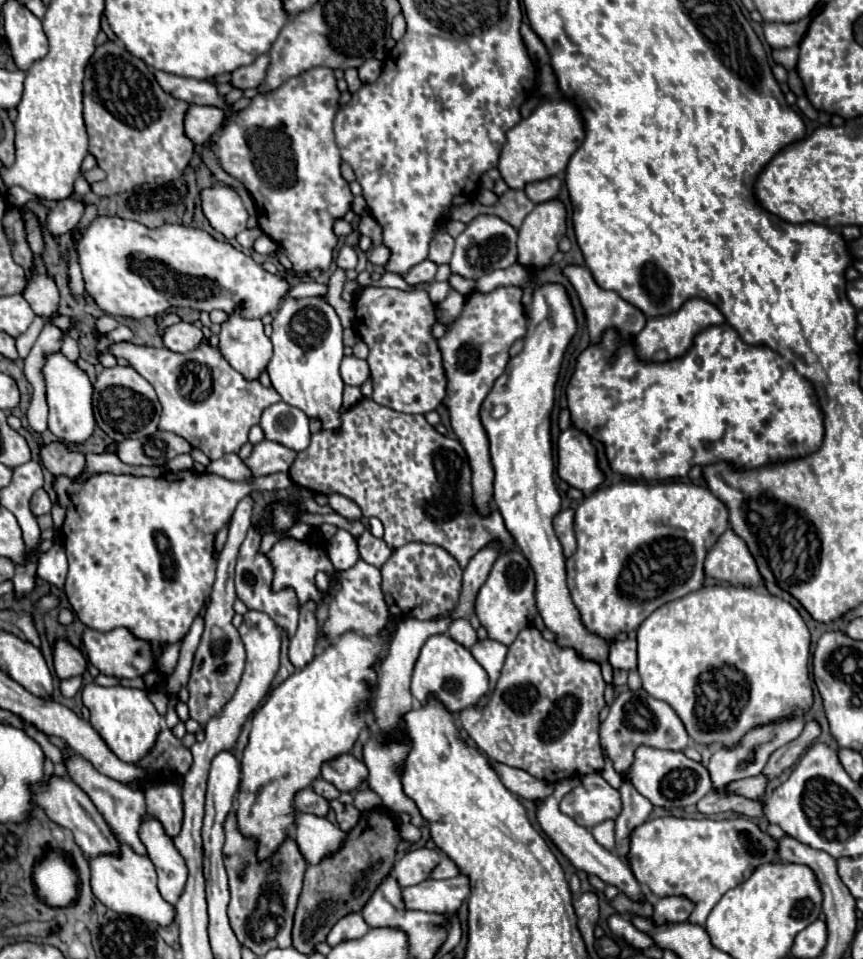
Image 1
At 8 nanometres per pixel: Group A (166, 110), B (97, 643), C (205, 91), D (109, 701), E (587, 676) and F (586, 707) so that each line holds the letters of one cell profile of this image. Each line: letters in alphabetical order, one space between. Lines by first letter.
A
B
C
D
E F

